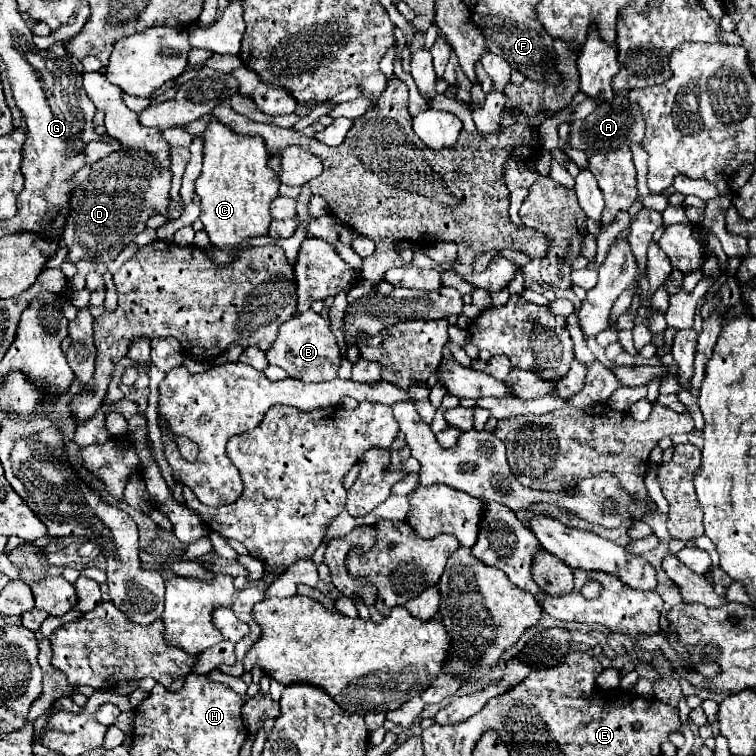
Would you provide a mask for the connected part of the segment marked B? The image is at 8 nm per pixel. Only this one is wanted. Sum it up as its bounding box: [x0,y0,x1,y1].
[266,310,340,382]

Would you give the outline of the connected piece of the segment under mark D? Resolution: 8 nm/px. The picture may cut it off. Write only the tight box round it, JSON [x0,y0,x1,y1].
[62,150,172,262]

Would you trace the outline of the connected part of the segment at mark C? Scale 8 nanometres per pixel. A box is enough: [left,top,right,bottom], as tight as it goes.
[196,120,278,252]

